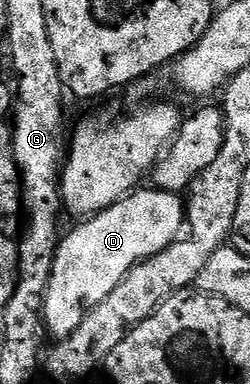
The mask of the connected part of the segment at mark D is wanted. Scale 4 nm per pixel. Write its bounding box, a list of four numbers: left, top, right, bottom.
[44,189,186,341]

